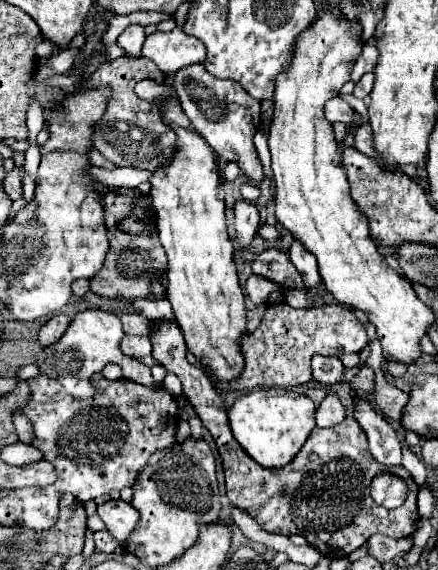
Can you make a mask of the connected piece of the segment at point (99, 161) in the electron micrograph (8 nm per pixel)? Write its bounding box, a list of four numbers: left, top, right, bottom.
[89,148,117,170]

